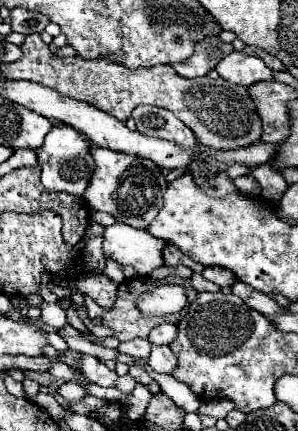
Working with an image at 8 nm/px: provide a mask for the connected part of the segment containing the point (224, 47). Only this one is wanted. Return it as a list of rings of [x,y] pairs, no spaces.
[[[207,36],[201,42],[195,42],[195,52],[183,62],[173,62],[171,66],[185,78],[197,78],[205,76],[209,70],[213,70],[227,54],[233,52],[231,44],[221,42],[217,36]]]

